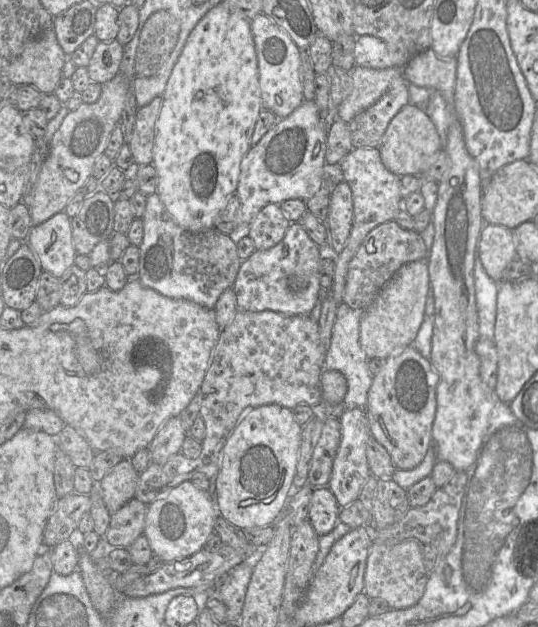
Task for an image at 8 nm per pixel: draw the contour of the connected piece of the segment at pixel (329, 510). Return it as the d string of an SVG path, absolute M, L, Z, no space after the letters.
M313 487L308 520L318 536L334 529L339 521L340 509L330 489Z

